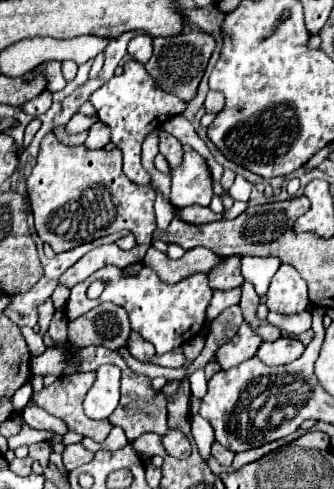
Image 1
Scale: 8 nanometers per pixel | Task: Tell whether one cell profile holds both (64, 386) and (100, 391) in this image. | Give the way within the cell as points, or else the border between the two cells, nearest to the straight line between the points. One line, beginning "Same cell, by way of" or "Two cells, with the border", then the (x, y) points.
Two cells, with the border (94, 372), (93, 384), (91, 385), (89, 391), (87, 391), (87, 394), (84, 398), (84, 412), (86, 417), (90, 417), (96, 420), (108, 419)

